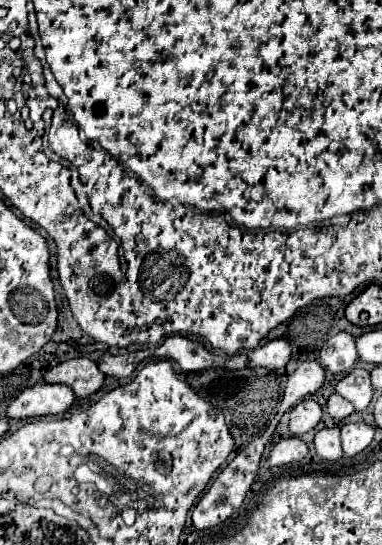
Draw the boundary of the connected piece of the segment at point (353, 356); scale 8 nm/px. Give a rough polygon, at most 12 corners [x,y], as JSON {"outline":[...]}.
{"outline":[[339,332],[319,352],[333,374],[349,372],[359,360],[355,338]]}

